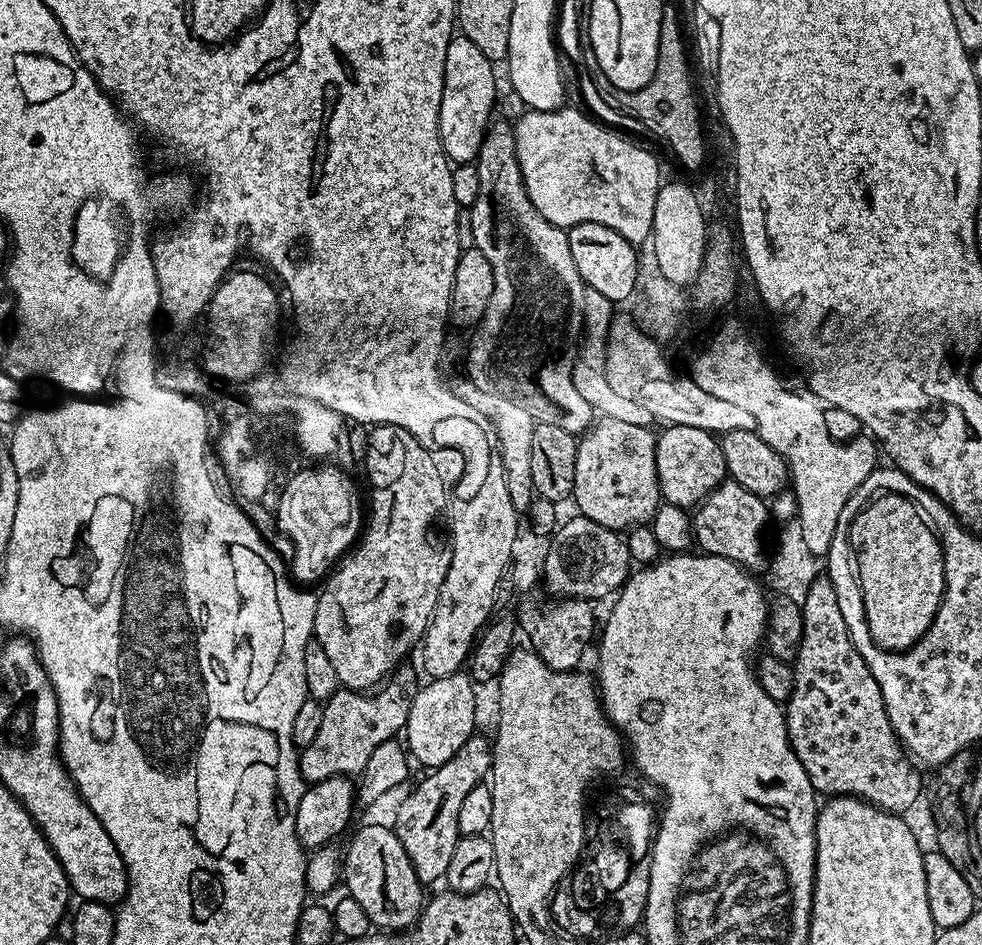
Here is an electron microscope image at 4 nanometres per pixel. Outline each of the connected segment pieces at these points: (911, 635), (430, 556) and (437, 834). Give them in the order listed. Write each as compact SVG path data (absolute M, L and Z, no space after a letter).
M898 495L869 501L855 516L848 537L871 638L877 648L905 652L930 630L944 597L944 559L938 538L911 502Z
M377 424L369 432L372 433L364 452L364 468L372 491L372 513L369 516L367 513L362 539L354 551L327 577L325 588L319 589L312 627L314 639L330 658L339 683L353 690L372 690L383 685L405 663L404 655L423 641L452 557L451 551L435 548L428 537L432 519L446 504L444 480L432 457L435 455L423 448L414 434L402 430L402 426Z
M481 734L470 737L464 746L440 768L431 769L428 777L405 798L396 812L394 829L409 855L417 872L417 878L424 886L436 879L447 877L450 858L454 858L454 846L460 841L458 810L466 794L474 786L485 783L492 771L492 745Z

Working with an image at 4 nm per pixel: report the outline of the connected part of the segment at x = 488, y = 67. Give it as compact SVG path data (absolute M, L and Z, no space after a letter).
M456 34L448 43L446 50L446 66L444 67L444 81L442 82L442 102L438 110L438 130L444 153L448 155L453 165L470 164L475 161L482 150L482 142L488 133L489 124L493 123L492 107L496 104L496 72L494 61L486 58L470 38Z

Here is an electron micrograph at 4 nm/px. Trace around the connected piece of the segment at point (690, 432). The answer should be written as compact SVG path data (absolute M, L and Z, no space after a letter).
M668 424L664 433L656 436L656 469L660 495L667 503L685 510L695 509L728 476L728 467L722 458L720 441L711 432L693 426Z

